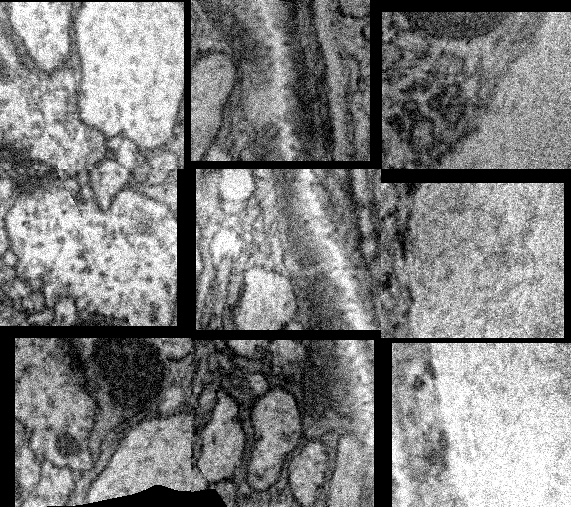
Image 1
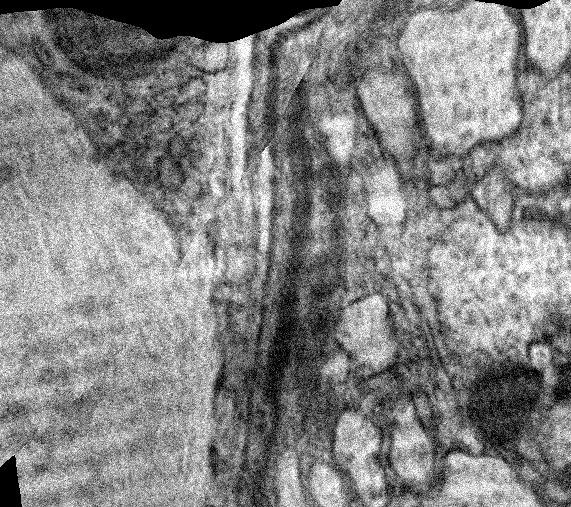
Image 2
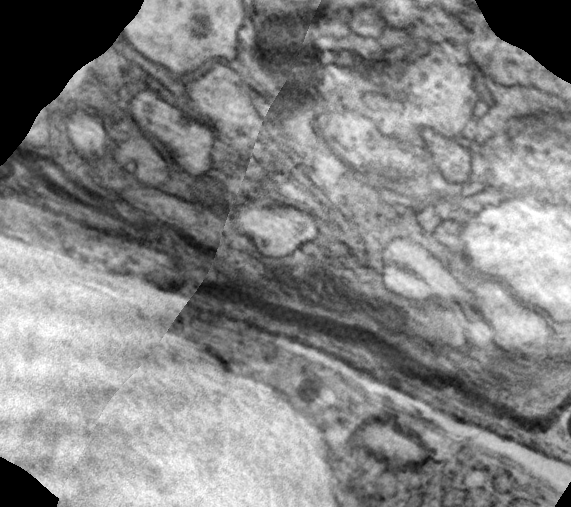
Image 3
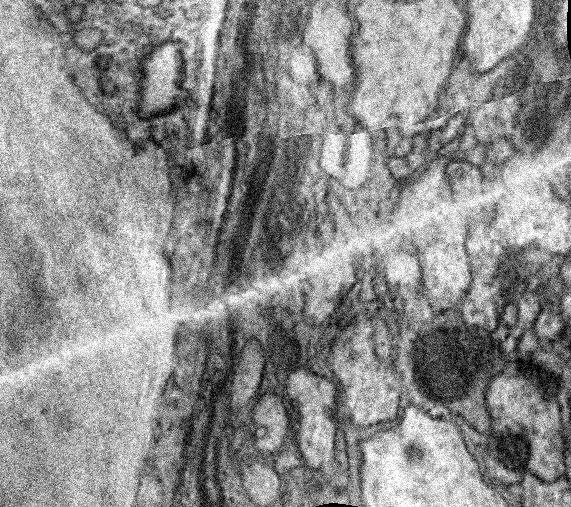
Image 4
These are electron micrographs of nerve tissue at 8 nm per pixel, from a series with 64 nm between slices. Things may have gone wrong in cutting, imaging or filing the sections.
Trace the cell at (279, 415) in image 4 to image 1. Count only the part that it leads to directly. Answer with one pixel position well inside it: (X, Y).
(306, 472)

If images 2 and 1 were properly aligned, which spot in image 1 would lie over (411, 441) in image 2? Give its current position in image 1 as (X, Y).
(222, 426)

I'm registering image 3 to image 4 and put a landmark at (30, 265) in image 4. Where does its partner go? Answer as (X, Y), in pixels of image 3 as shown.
(143, 474)

